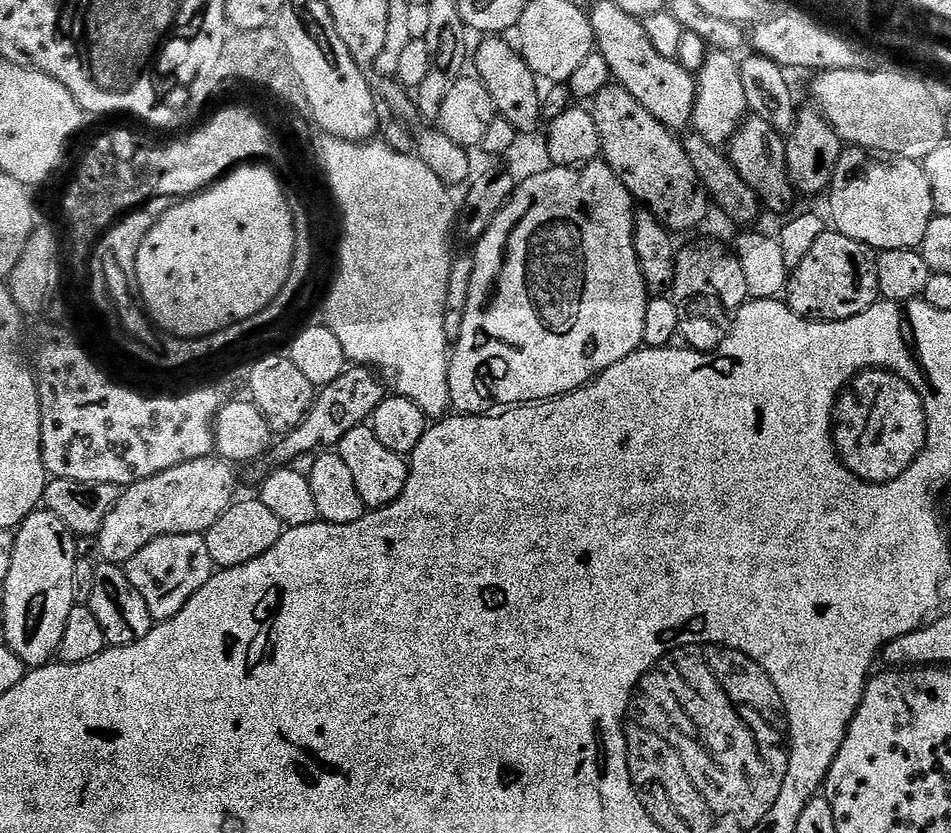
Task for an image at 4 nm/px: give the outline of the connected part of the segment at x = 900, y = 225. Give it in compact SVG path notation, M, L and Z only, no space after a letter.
M855 146L841 151L826 199L832 207L835 231L854 238L854 242L870 245L877 253L919 249L934 215L930 182L921 161Z

